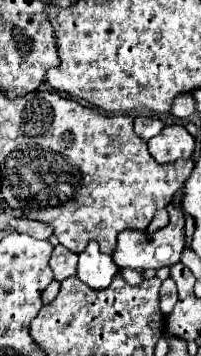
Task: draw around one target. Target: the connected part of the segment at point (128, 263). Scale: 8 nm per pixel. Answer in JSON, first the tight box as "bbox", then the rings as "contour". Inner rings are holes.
{"bbox":[112,190,184,270],"contour":[[[182,190],[174,200],[170,202],[170,224],[152,236],[140,232],[140,230],[124,230],[118,236],[118,246],[112,254],[112,260],[118,268],[142,268],[142,270],[158,270],[162,266],[172,266],[180,262],[184,250],[184,214],[182,214]]]}

